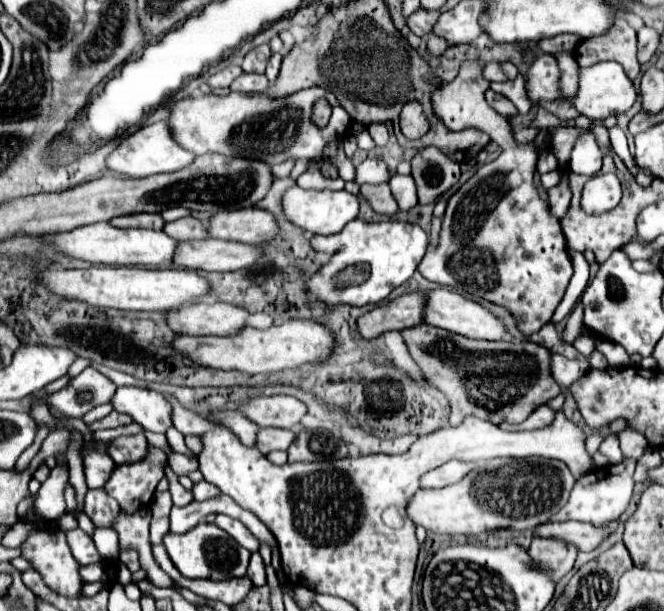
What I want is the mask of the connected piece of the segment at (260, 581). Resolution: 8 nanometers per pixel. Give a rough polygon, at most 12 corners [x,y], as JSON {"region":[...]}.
{"region":[[259,552],[251,554],[247,576],[255,586],[267,584]]}

